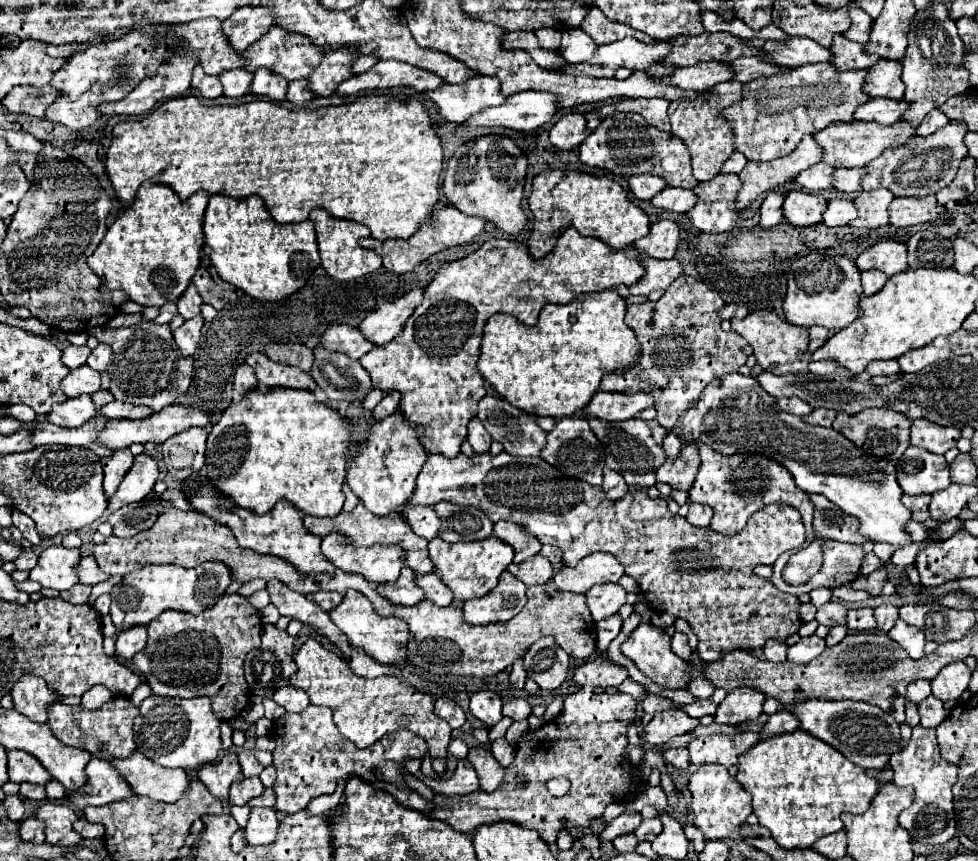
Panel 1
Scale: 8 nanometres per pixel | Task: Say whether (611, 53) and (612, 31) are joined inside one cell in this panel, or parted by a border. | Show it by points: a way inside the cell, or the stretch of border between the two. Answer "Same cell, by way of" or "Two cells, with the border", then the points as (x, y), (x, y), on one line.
Two cells, with the border (599, 46), (611, 44), (612, 42), (621, 39), (621, 37), (638, 38), (639, 41), (644, 41), (647, 44), (652, 44), (654, 40)

